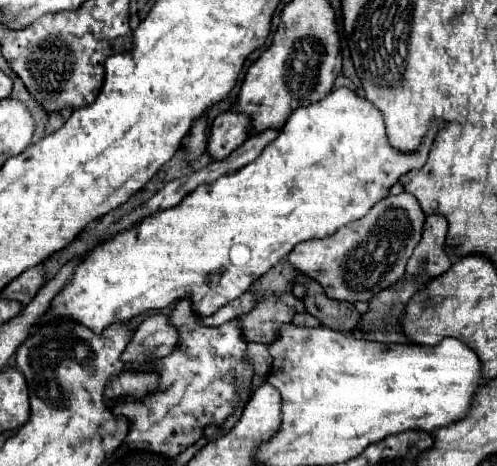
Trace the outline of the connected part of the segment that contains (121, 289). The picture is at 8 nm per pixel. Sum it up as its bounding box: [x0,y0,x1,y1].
[39,88,443,334]

